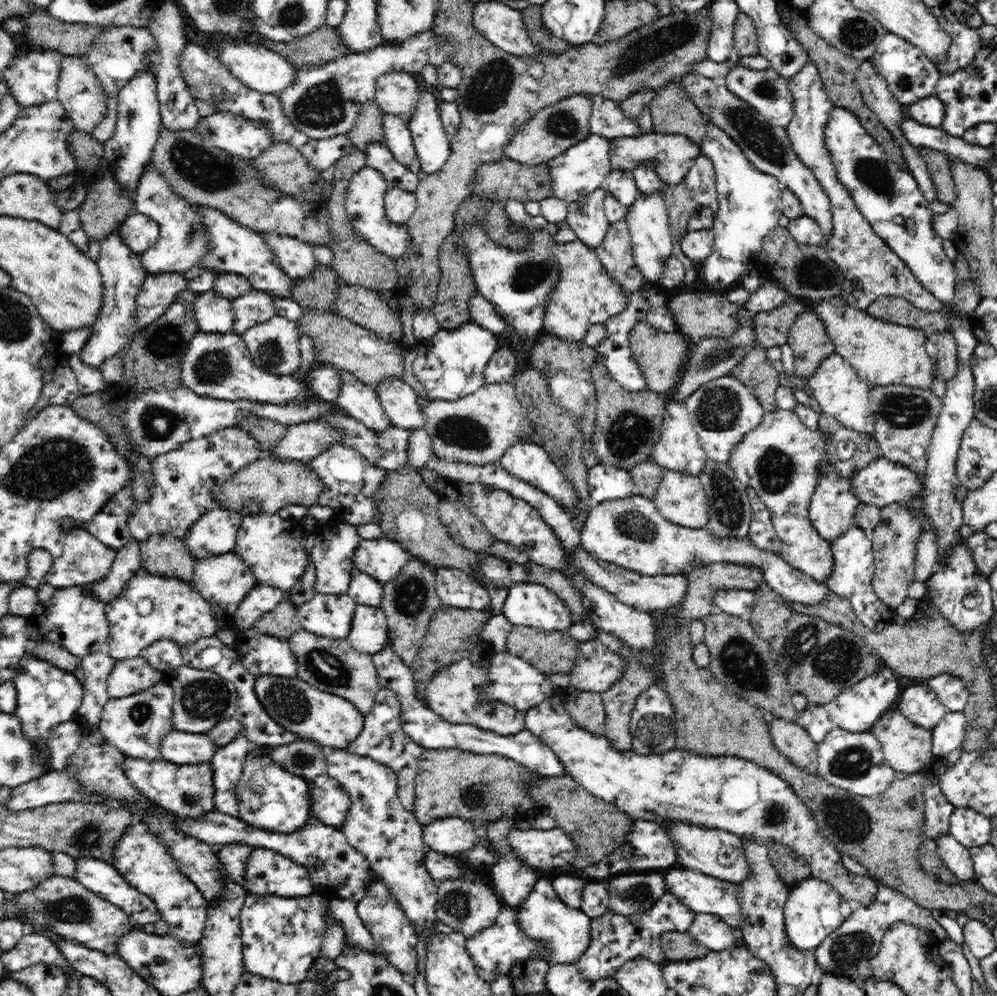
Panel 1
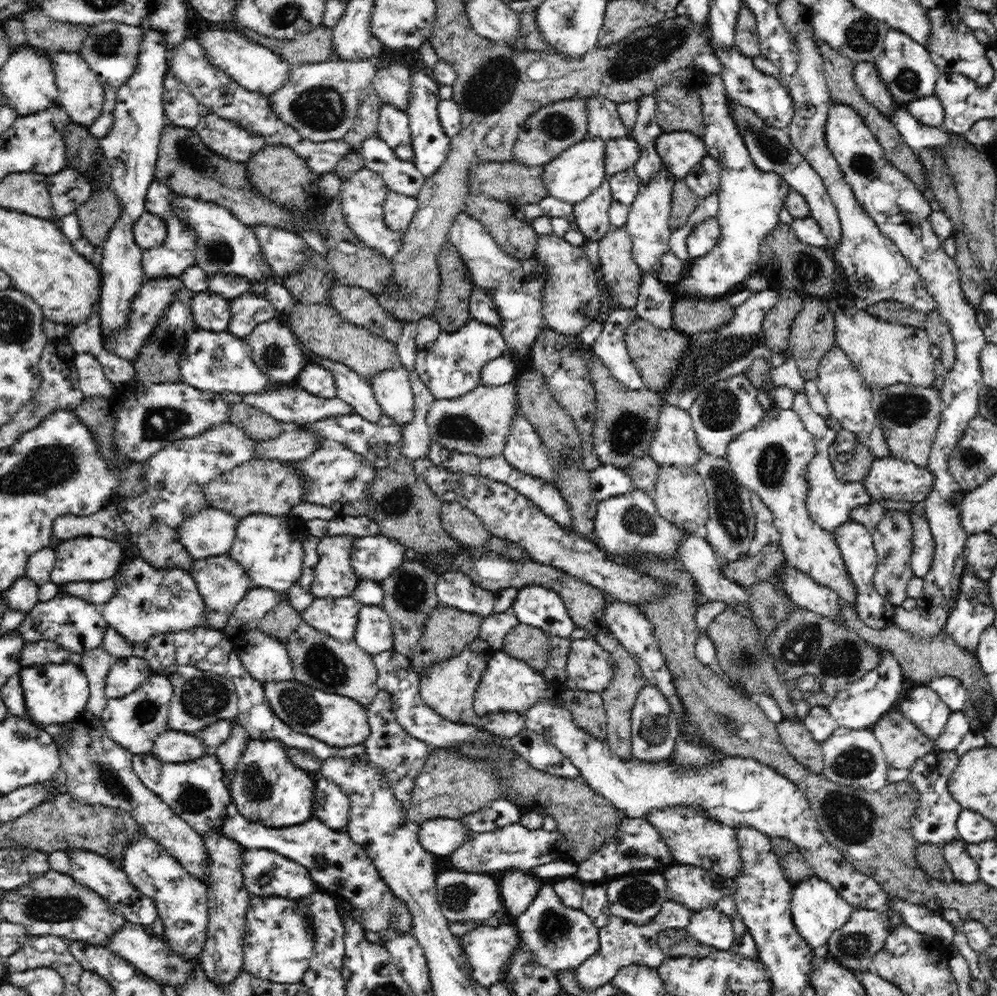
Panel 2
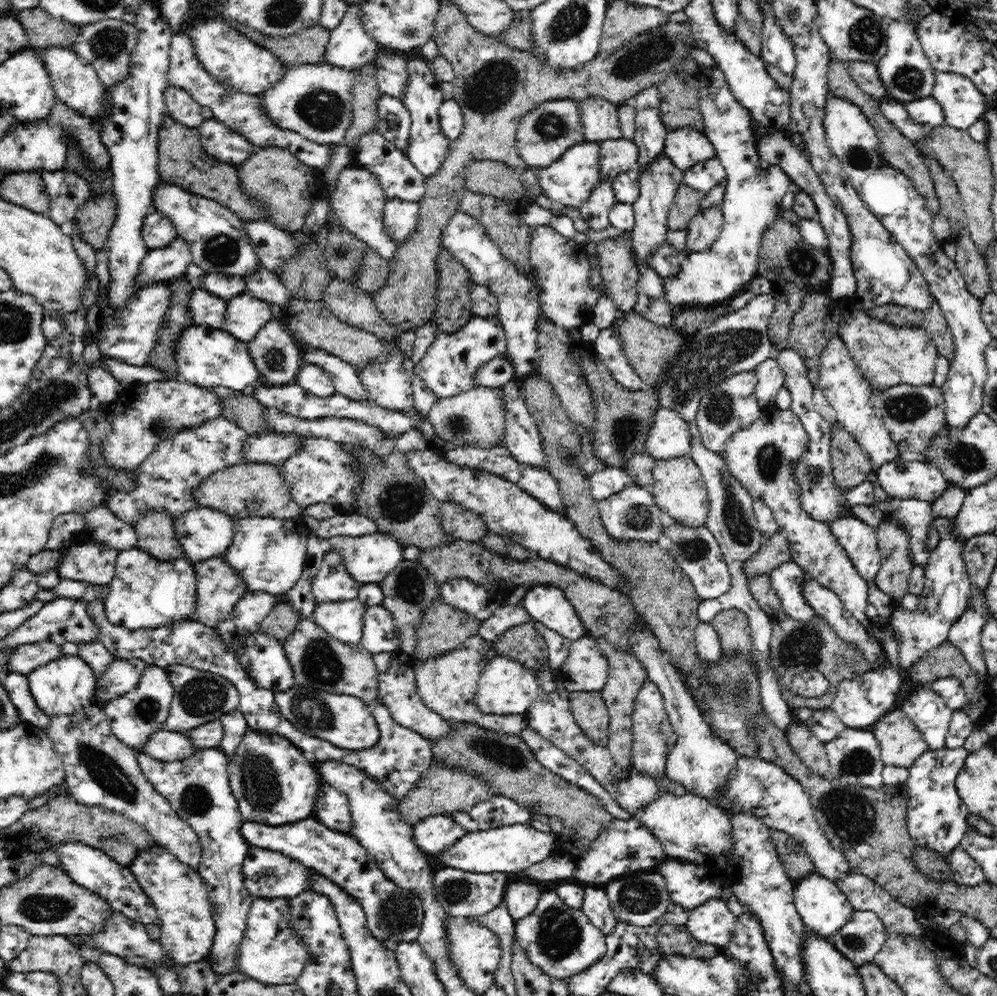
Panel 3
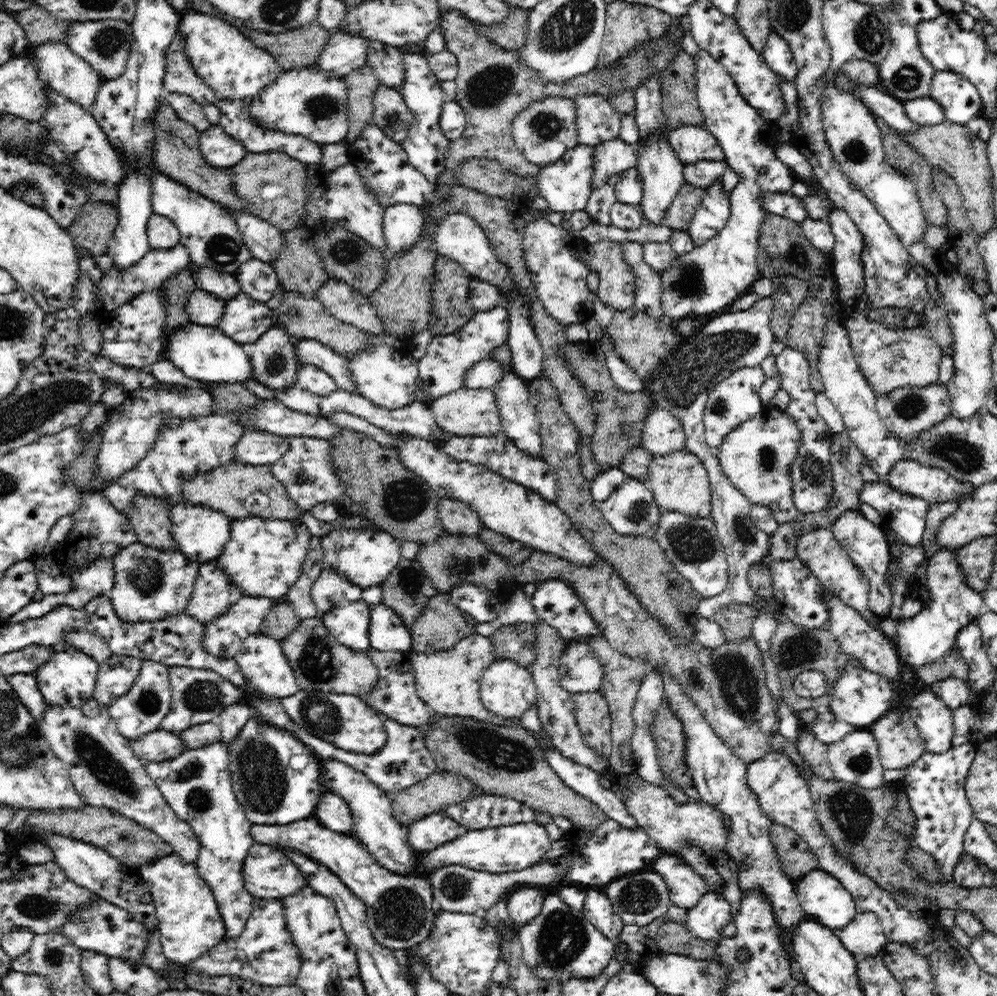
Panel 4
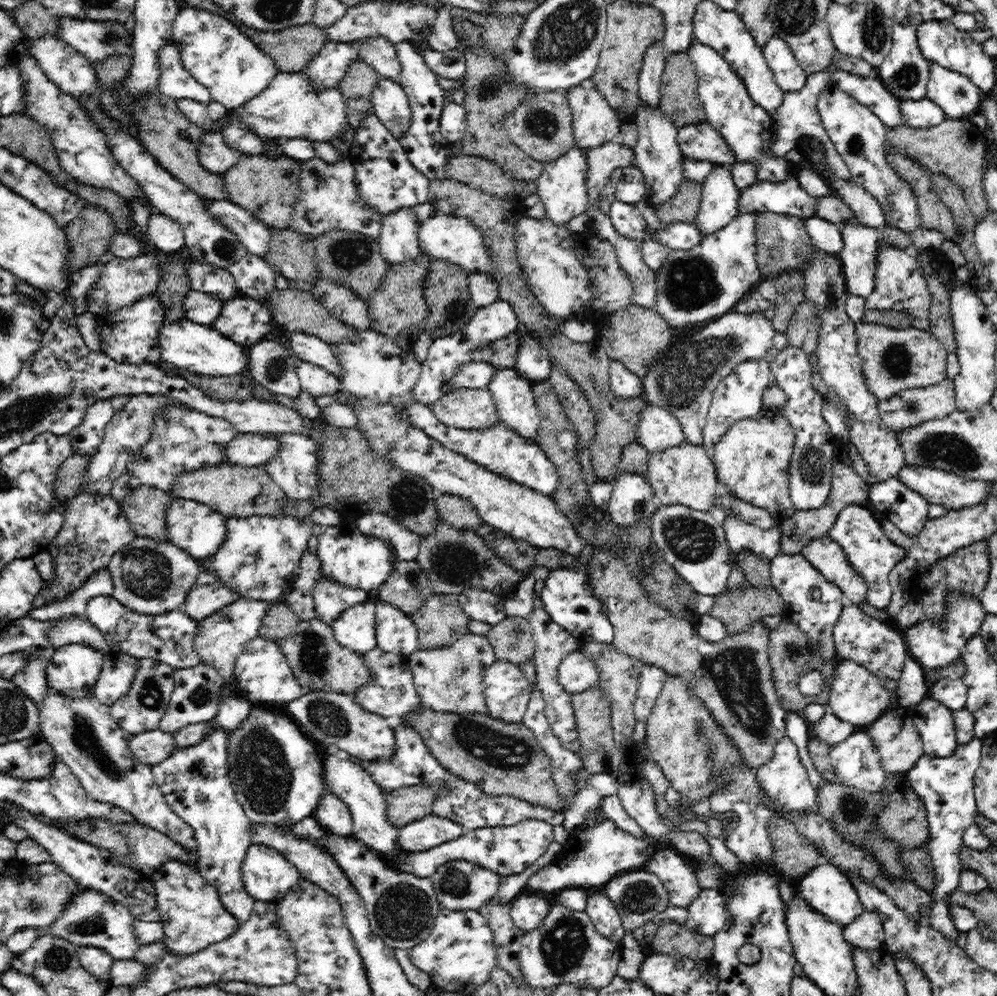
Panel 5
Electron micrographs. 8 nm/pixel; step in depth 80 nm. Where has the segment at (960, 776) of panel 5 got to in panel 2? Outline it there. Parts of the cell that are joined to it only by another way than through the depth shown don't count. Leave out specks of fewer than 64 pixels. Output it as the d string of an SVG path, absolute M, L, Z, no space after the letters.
M938 748L932 749L930 754L922 756L910 770L910 780L913 788L919 794L919 807L915 817L911 818L911 833L919 845L932 843L943 849L948 842L960 840L956 819L963 809L959 802L956 802L950 791L947 789L948 777L958 766L959 758L954 751L946 752Z

